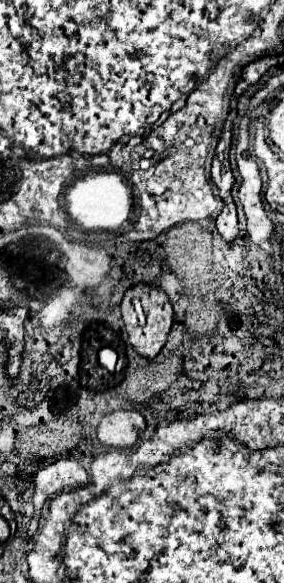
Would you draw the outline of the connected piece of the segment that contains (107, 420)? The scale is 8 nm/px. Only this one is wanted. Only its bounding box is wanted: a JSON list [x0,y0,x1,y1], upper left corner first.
[97,411,147,449]

